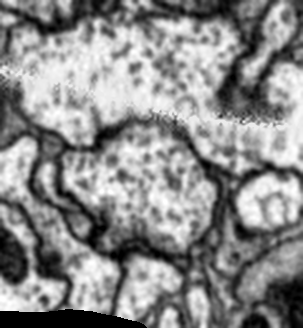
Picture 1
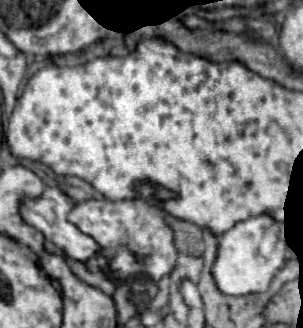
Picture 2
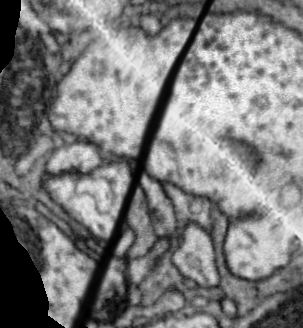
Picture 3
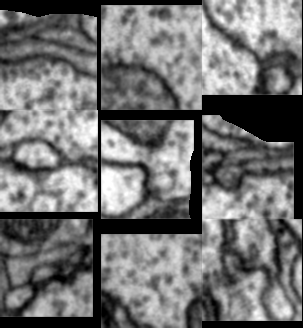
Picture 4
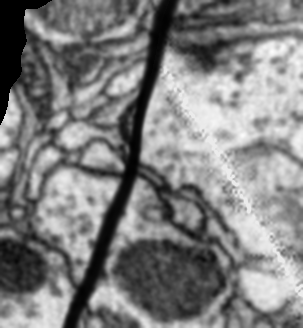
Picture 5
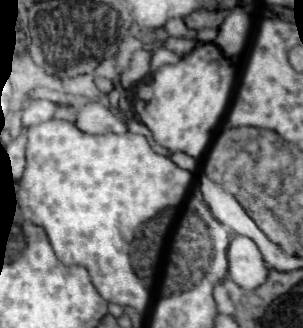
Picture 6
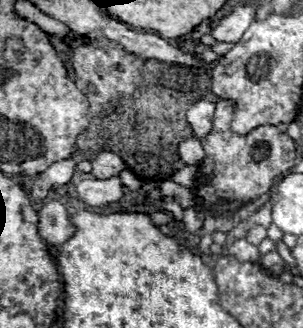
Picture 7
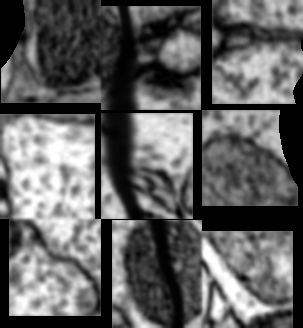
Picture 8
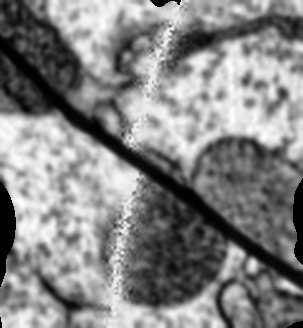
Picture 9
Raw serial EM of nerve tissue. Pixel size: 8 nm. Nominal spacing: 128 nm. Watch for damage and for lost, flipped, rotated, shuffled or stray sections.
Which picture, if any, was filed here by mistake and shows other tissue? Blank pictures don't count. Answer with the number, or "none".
7

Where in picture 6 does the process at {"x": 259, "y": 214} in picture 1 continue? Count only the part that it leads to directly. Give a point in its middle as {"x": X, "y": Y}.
{"x": 249, "y": 268}

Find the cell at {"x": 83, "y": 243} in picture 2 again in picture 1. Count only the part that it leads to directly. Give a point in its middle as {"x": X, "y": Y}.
{"x": 45, "y": 177}

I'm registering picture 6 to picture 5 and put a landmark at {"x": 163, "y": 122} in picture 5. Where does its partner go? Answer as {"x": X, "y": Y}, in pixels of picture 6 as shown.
{"x": 180, "y": 102}

